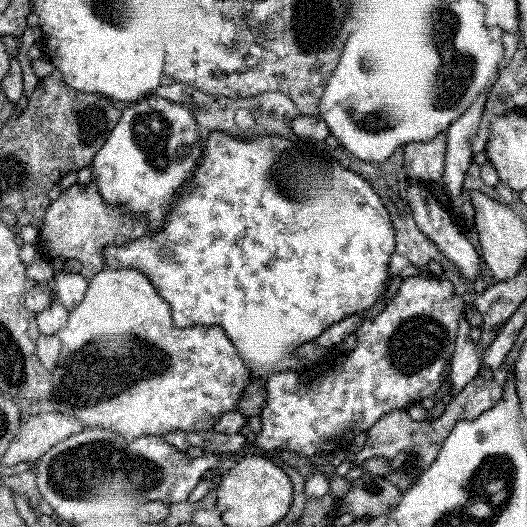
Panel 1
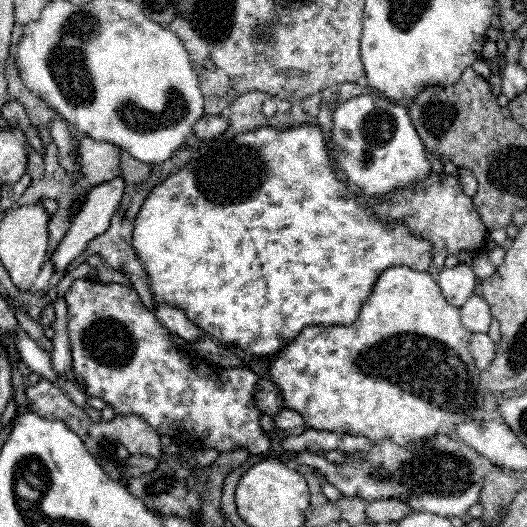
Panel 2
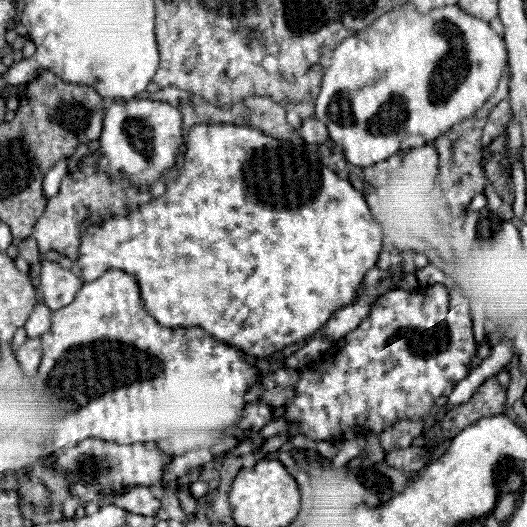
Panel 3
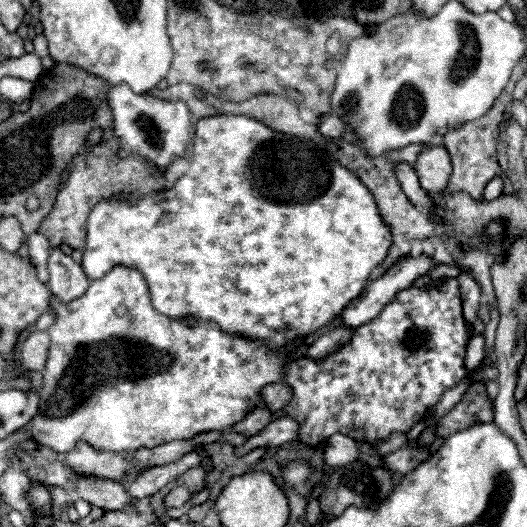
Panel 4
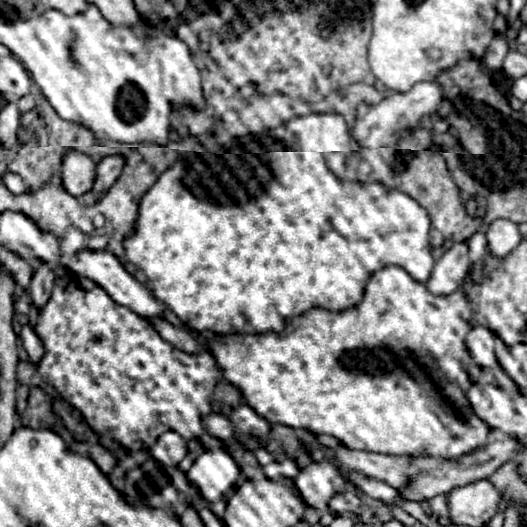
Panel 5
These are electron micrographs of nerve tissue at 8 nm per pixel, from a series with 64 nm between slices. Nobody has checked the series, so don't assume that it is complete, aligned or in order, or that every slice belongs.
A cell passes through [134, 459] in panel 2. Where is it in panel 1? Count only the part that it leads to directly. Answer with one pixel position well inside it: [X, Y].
[379, 467]

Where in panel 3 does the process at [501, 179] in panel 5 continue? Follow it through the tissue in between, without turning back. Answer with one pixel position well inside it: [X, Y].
[3, 175]

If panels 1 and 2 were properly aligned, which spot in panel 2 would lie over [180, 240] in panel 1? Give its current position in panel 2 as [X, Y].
[346, 240]

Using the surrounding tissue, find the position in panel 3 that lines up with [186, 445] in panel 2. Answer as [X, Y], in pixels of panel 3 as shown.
[350, 440]

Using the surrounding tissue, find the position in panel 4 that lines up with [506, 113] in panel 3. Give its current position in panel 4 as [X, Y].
[516, 108]

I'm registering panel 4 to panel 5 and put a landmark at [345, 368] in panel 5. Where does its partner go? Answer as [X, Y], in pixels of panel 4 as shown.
[166, 368]

